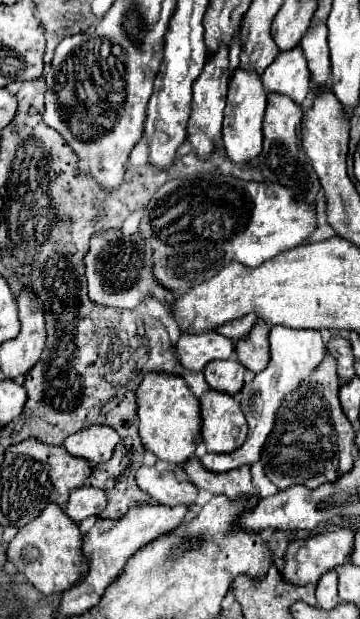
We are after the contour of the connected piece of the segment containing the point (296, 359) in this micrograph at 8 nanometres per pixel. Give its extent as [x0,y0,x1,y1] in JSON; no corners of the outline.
[200,325,326,473]

